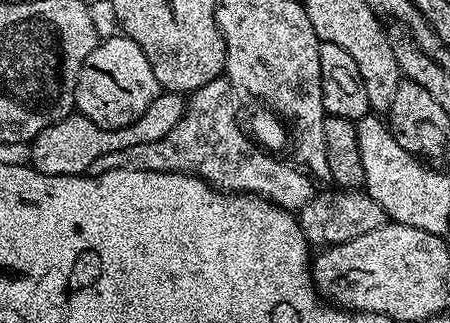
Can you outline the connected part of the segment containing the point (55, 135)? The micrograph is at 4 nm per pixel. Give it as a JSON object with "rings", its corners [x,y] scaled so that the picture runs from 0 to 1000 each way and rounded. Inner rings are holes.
{"rings":[[[362,282],[311,368],[273,396],[224,396],[193,359],[158,353],[107,390],[80,430],[64,437],[64,517],[109,545],[180,545],[198,536],[204,502],[213,502],[213,489],[231,489],[231,477],[371,430],[411,341],[413,310],[398,288]]]}

